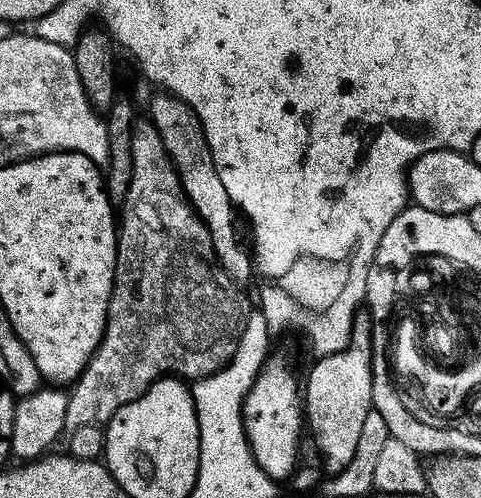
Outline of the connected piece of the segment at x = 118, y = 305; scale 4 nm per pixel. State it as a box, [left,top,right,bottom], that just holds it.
[65,120,251,431]

